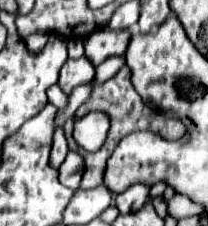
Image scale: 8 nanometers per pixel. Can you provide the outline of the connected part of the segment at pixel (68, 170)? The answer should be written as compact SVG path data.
M69 151L67 153L67 159L63 161L63 165L59 167L59 181L69 187L69 189L77 189L79 187L79 181L81 181L81 175L83 175L83 159Z

